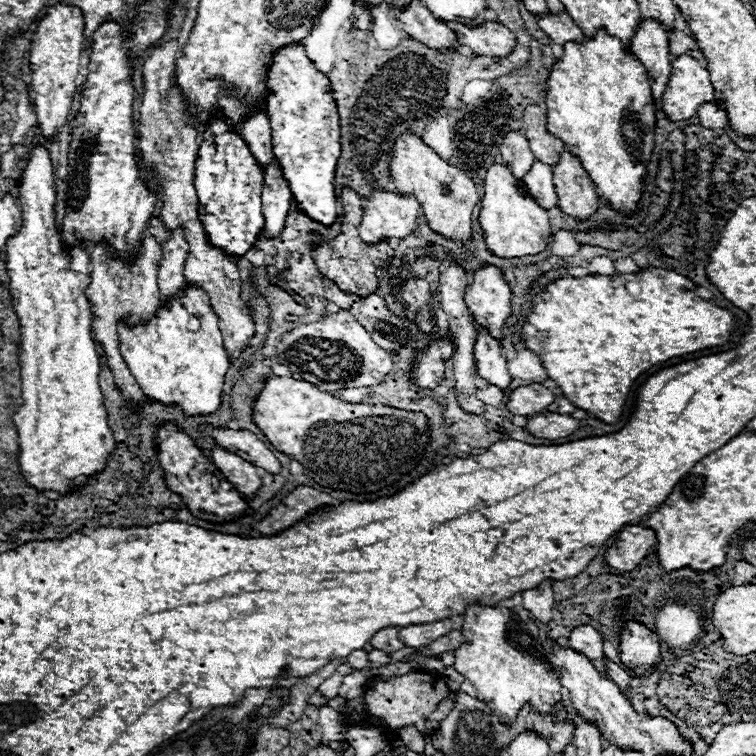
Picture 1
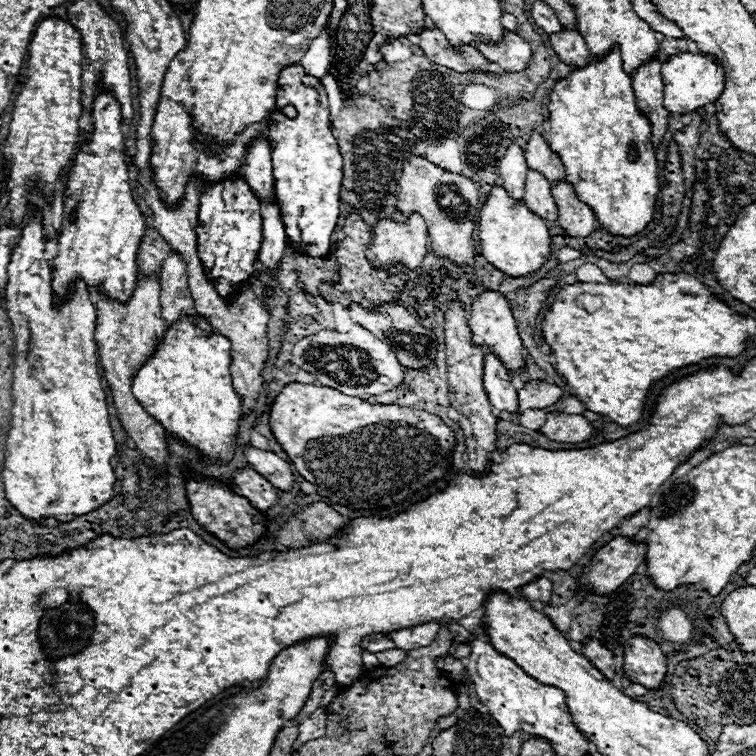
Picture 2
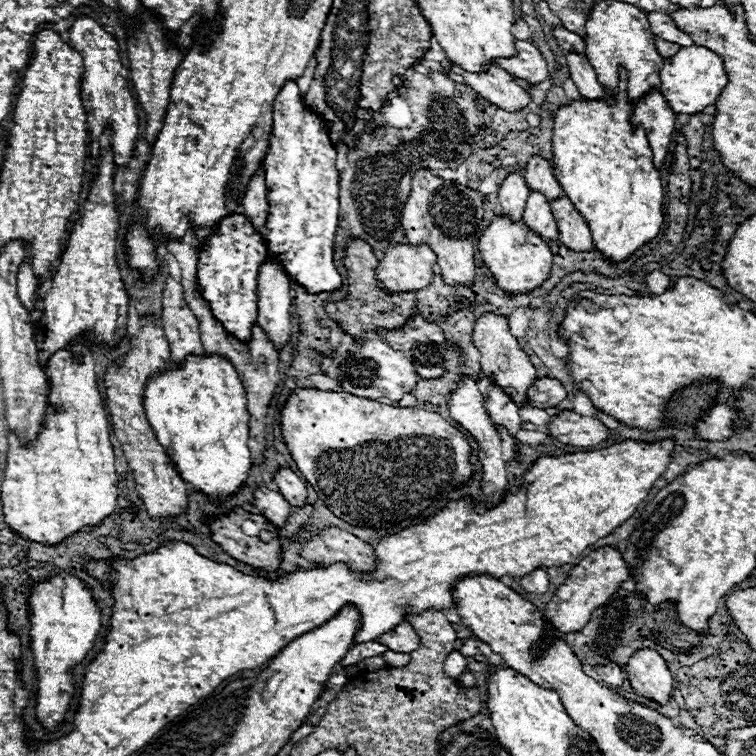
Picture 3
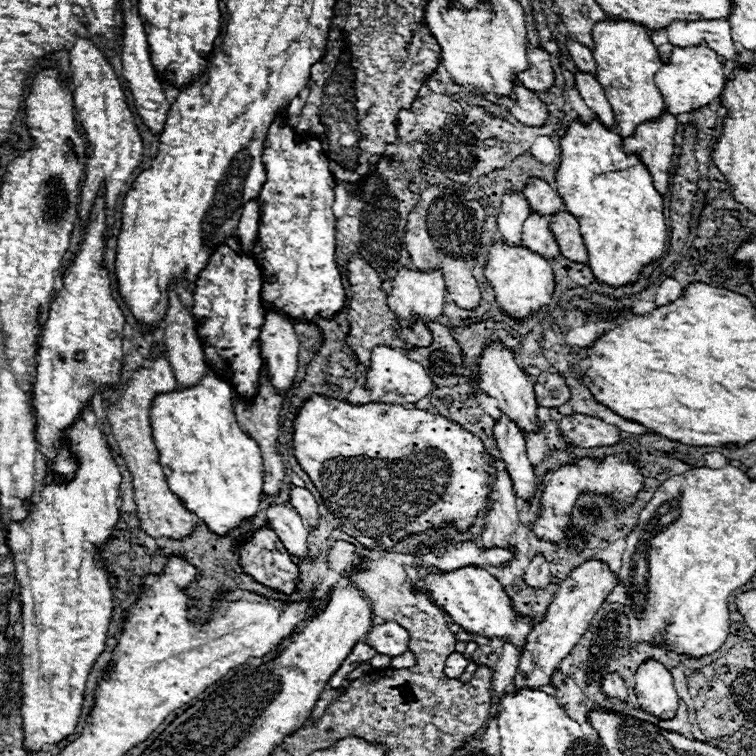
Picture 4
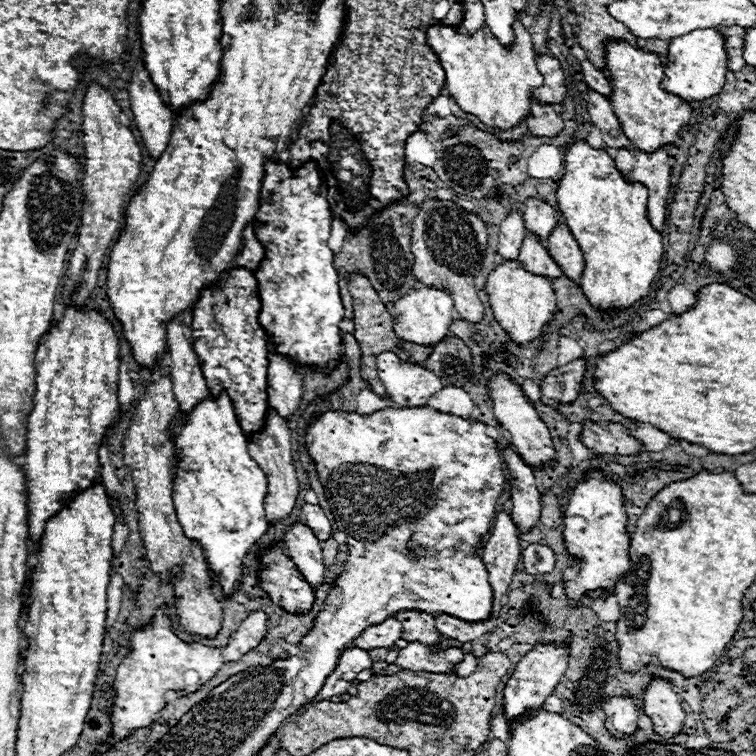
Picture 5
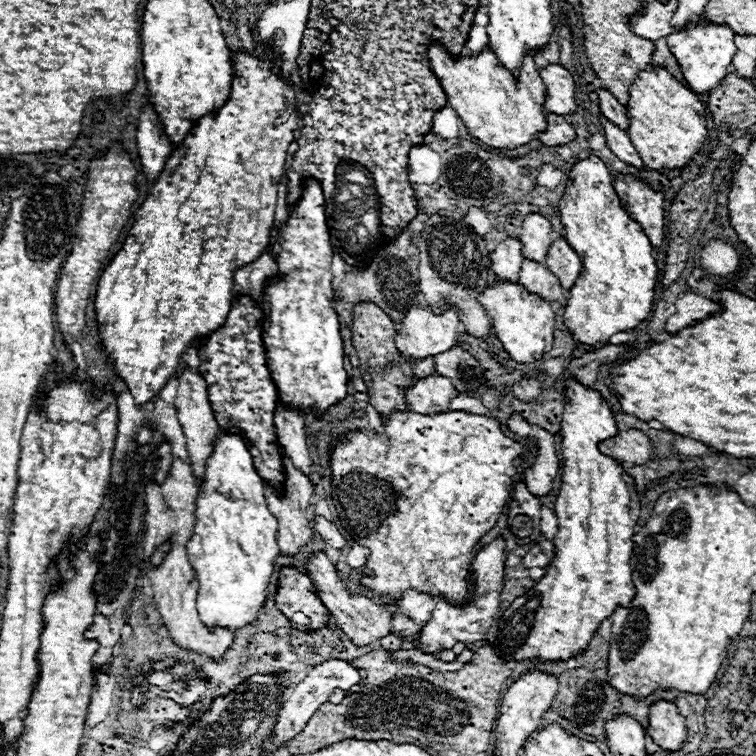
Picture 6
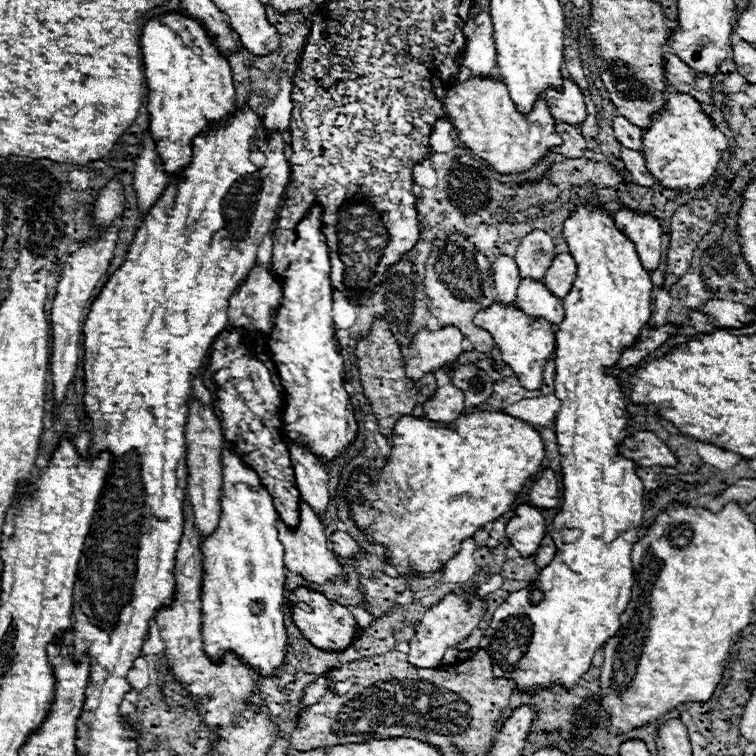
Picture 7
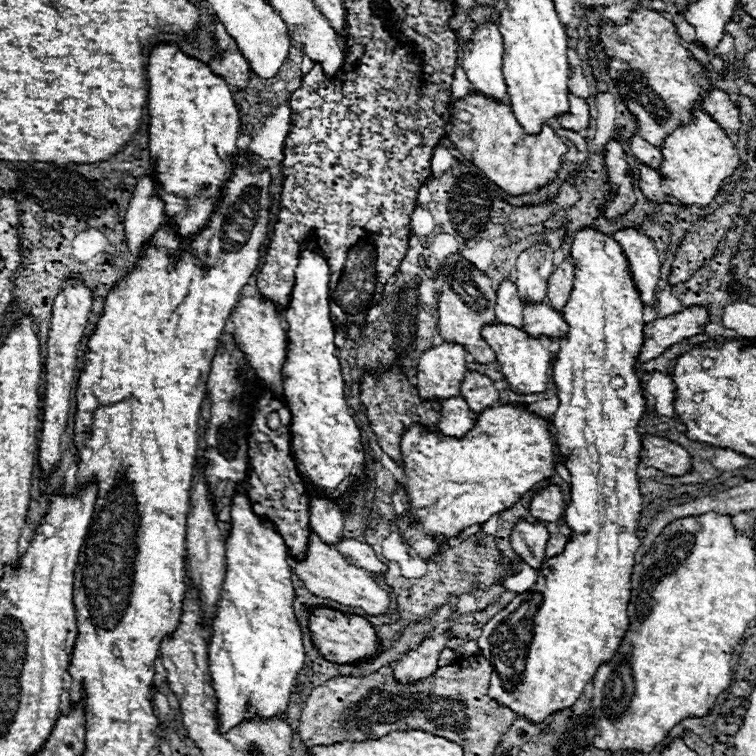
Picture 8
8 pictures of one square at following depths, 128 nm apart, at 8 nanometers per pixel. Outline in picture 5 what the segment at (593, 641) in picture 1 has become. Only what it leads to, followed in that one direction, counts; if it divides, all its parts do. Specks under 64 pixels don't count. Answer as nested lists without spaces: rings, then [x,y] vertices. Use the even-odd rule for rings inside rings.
[[[654,678],[644,694],[644,714],[652,718],[654,732],[662,738],[674,738],[682,732],[684,710],[670,684]],[[610,698],[602,704],[602,710],[606,712],[604,726],[614,738],[628,738],[636,732],[640,712],[630,698]]]

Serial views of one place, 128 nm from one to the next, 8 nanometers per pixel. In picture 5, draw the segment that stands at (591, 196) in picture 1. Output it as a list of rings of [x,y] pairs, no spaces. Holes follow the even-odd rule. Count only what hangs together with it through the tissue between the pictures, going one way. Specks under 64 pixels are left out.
[[[560,224],[552,230],[550,238],[546,240],[546,246],[552,254],[552,260],[562,268],[564,276],[578,280],[584,270],[584,256],[566,224]]]

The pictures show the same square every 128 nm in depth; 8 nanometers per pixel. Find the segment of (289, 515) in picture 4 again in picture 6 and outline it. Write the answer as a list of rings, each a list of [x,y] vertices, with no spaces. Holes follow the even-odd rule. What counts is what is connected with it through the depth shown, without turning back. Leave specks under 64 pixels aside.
[[[310,554],[310,560],[308,560],[308,572],[312,576],[312,582],[318,590],[318,596],[320,600],[324,602],[324,606],[330,610],[330,614],[334,616],[334,624],[356,644],[356,646],[366,646],[374,640],[380,640],[384,638],[392,628],[390,628],[390,622],[392,622],[392,614],[384,608],[384,606],[378,606],[374,604],[370,598],[364,598],[364,596],[354,596],[350,594],[342,580],[338,578],[336,570],[334,570],[334,564],[326,558],[326,554]]]

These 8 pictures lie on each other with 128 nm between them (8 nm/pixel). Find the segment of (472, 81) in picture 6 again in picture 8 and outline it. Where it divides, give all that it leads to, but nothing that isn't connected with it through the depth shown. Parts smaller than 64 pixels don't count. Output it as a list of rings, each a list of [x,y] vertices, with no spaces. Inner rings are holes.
[[[478,92],[450,106],[450,126],[448,138],[454,148],[466,160],[472,160],[498,188],[510,196],[530,194],[542,186],[552,184],[558,178],[562,156],[568,152],[568,146],[550,126],[542,126],[540,134],[528,136],[524,134],[508,104],[494,102]]]

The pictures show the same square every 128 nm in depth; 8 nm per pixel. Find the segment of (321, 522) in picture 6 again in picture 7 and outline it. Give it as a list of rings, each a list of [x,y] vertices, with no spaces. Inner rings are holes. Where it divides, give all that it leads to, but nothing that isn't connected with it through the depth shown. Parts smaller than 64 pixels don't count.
[[[334,532],[330,536],[330,544],[332,544],[332,550],[340,556],[340,558],[356,558],[358,552],[360,552],[360,544],[348,536],[346,532]]]

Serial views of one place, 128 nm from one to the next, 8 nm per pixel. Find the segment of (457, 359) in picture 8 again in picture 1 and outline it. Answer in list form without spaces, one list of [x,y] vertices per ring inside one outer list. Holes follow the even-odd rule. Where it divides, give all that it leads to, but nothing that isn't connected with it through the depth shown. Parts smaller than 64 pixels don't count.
[[[376,190],[364,200],[360,238],[368,244],[404,238],[416,230],[420,204],[414,196],[400,196]]]

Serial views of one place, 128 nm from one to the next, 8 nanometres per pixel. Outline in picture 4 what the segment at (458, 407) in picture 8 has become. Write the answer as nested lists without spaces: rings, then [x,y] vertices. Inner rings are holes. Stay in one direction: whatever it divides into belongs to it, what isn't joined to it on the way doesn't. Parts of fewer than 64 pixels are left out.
[[[376,346],[370,358],[370,376],[366,376],[366,386],[370,388],[372,402],[386,402],[386,404],[414,404],[420,398],[428,396],[436,386],[428,372],[414,360],[406,358],[402,350],[394,350],[388,346]]]

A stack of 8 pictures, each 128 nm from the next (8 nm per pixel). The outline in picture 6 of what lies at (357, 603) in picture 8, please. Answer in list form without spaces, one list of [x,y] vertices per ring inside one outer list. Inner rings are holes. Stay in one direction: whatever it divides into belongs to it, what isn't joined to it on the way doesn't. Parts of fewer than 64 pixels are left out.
[[[284,456],[284,470],[286,470],[286,496],[282,498],[276,490],[272,490],[268,484],[264,488],[266,492],[266,500],[268,500],[268,510],[276,516],[278,520],[278,546],[280,546],[280,552],[284,556],[298,556],[304,546],[312,540],[314,536],[314,530],[310,528],[310,520],[308,520],[308,506],[310,506],[310,498],[312,498],[312,484],[308,482],[308,478],[296,470],[290,462],[290,458]]]

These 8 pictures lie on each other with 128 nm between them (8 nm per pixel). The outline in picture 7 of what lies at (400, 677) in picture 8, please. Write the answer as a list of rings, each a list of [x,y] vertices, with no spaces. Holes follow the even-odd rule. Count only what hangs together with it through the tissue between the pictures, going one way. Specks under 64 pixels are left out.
[[[448,594],[440,604],[432,606],[420,624],[416,626],[416,634],[410,640],[410,650],[408,650],[408,662],[416,668],[438,668],[442,662],[442,656],[448,648],[456,646],[458,642],[466,640],[466,636],[480,624],[484,616],[484,600],[476,600],[472,604],[464,602],[458,594]]]

